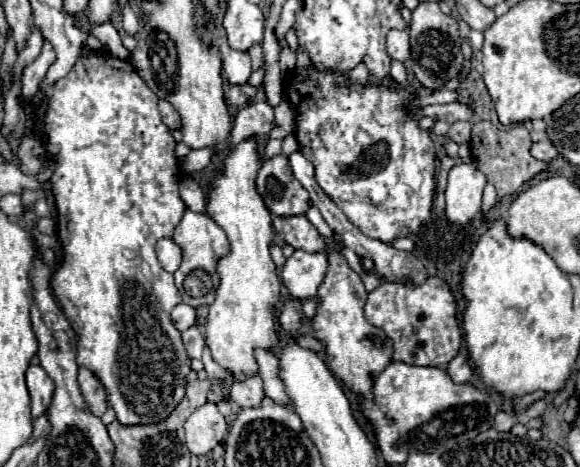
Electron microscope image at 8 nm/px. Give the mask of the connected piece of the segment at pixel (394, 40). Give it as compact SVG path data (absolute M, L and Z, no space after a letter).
M393 30L387 36L387 54L391 60L409 60L409 34L403 30Z

